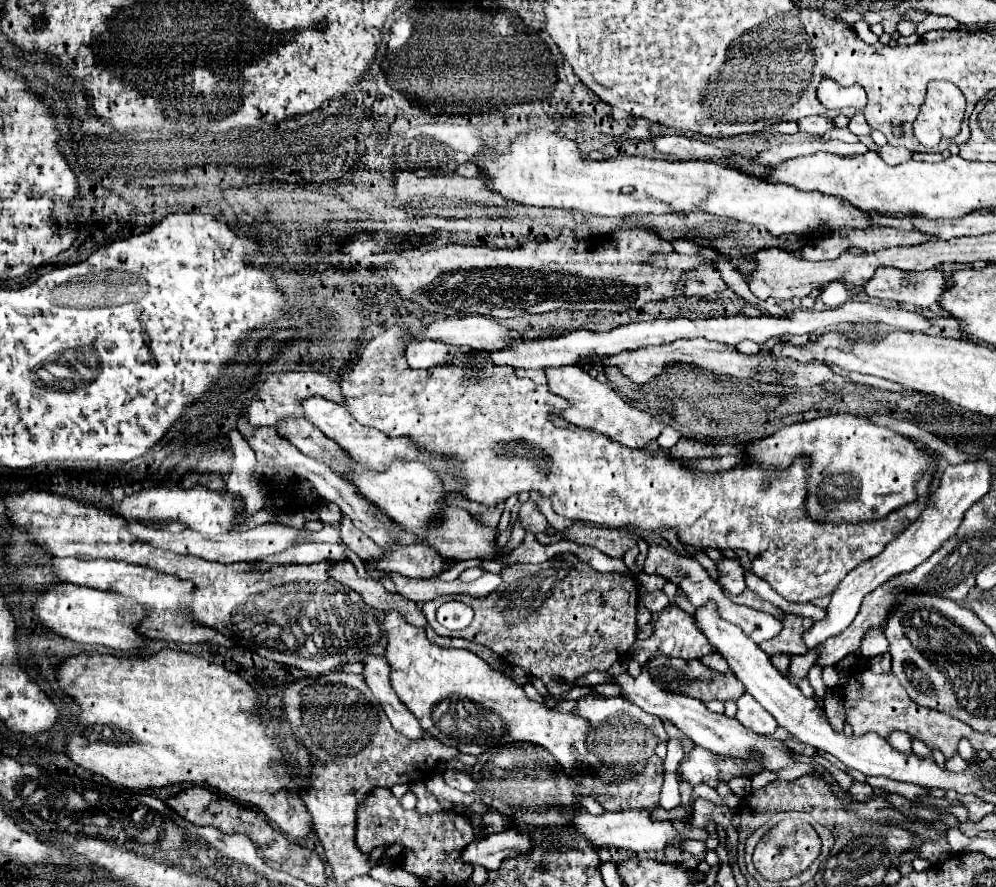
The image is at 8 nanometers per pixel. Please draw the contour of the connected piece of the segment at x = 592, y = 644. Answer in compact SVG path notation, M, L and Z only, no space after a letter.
M564 552L542 564L508 564L500 572L502 584L482 598L472 598L470 606L474 610L474 620L464 630L446 630L436 620L438 602L426 602L422 612L426 614L428 624L440 636L464 638L476 644L490 648L500 658L512 656L512 666L522 668L528 676L542 678L546 688L552 694L562 694L570 690L570 684L576 678L592 670L608 670L614 662L624 660L628 648L636 640L636 608L638 608L638 586L636 582L622 572L598 572L588 562L582 562L576 554Z

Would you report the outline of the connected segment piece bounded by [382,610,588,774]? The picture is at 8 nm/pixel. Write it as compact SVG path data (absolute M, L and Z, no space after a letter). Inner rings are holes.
M396 610L384 614L382 630L386 634L384 658L390 666L390 684L396 696L414 712L420 726L440 742L474 756L498 744L532 742L550 750L568 774L572 774L576 762L572 750L578 756L586 754L588 722L584 718L550 712L542 704L528 700L512 678L492 670L470 650L446 650L432 644L424 628L408 624ZM442 702L448 702L448 710L434 712Z

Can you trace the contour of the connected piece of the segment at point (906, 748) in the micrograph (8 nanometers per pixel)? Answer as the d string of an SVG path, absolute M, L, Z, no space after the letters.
M893 732L889 743L899 752L908 755L912 753L912 740L913 738L905 732Z

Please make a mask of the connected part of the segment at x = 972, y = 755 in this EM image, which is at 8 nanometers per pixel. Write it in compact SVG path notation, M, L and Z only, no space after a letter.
M964 740L962 744L958 744L958 754L962 756L962 760L966 760L968 764L974 764L974 762L978 762L976 758L978 758L978 752L970 746L970 742L968 740Z

